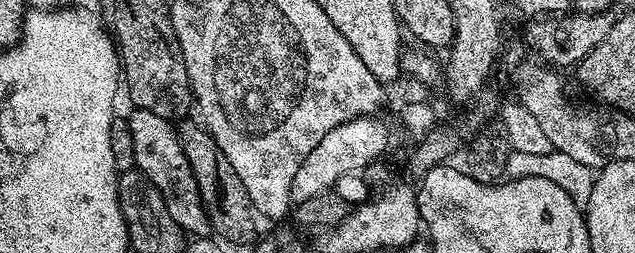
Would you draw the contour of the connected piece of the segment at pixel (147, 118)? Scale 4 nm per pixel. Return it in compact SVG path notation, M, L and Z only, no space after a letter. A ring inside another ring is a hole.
M134 109L133 115L128 115L127 121L131 132L131 144L135 148L134 167L141 171L149 179L149 183L159 190L165 201L167 212L171 214L179 228L189 236L205 236L210 233L211 225L209 214L205 211L205 203L201 201L199 190L195 184L195 176L189 167L187 156L183 156L183 148L177 139L177 132L174 123L163 116L157 116L154 112L143 109Z

